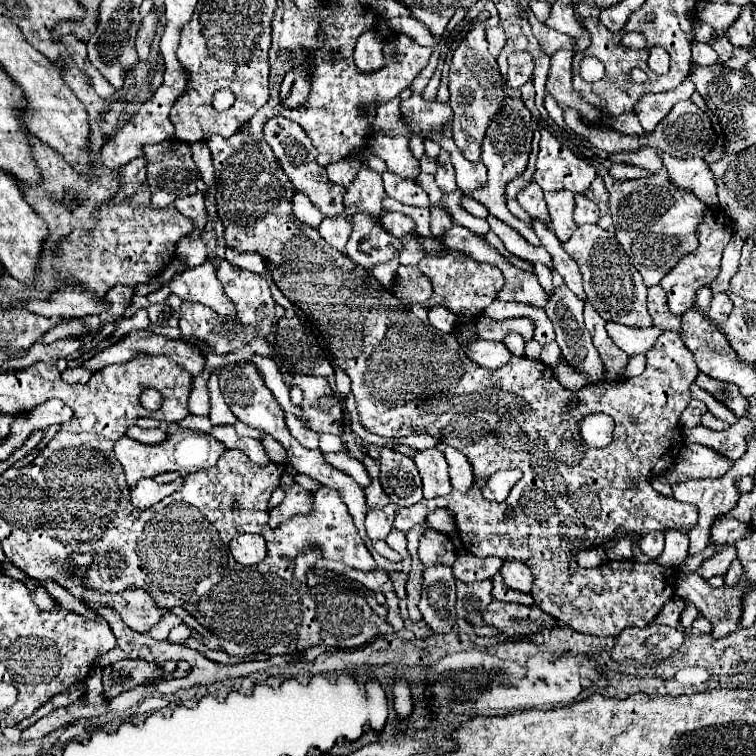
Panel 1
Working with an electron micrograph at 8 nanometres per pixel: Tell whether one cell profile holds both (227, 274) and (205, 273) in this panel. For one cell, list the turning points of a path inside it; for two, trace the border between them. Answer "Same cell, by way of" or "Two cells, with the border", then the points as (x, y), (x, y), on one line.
Two cells, with the border (216, 269), (217, 279), (221, 282), (225, 295), (234, 303), (234, 306), (236, 306), (236, 314), (234, 317)

